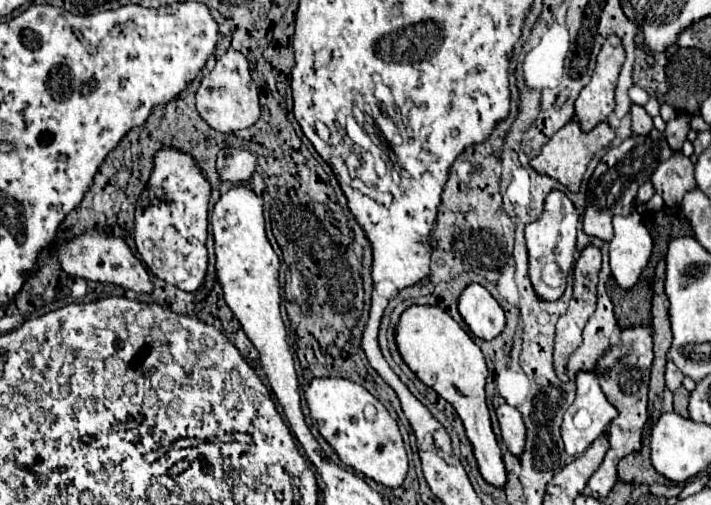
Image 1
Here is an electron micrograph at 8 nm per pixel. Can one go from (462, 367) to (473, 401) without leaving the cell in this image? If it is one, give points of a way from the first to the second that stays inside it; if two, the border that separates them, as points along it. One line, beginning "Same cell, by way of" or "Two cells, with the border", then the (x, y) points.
Same cell, by way of (468, 384)

